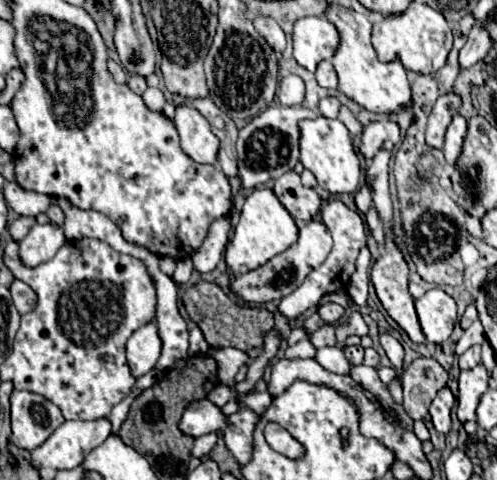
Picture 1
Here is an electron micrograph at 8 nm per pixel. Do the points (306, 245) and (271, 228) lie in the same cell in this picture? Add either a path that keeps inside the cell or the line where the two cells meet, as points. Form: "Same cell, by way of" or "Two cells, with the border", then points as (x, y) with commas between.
Two cells, with the border (231, 276), (246, 274), (251, 270), (255, 270), (255, 268), (266, 264), (271, 258), (288, 250), (298, 240), (299, 222)

